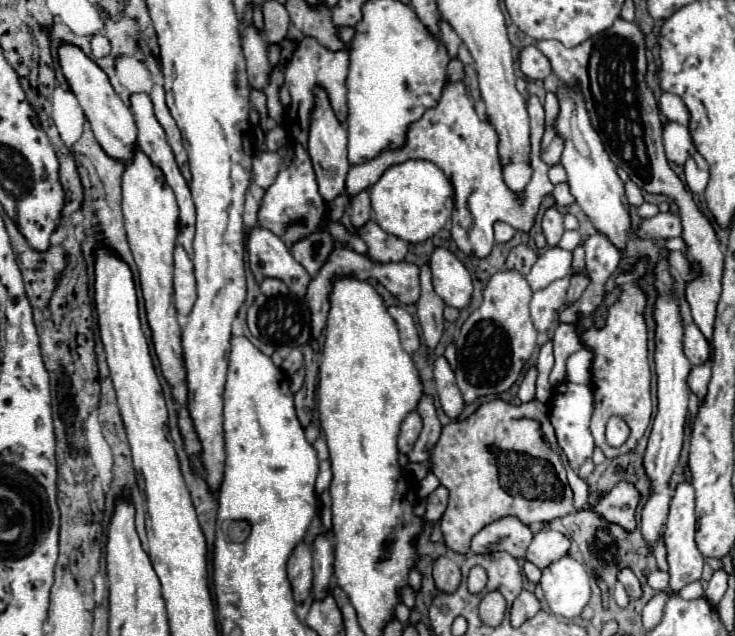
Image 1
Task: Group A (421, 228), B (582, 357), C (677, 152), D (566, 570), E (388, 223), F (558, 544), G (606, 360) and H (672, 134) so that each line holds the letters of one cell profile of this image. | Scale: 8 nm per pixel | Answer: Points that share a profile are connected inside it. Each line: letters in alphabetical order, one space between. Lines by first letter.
A E
B
C H
D
F
G

